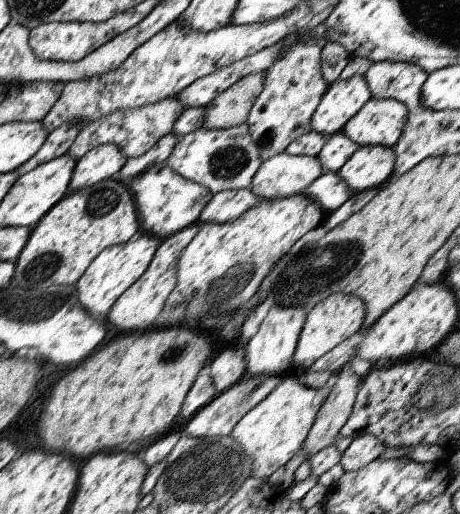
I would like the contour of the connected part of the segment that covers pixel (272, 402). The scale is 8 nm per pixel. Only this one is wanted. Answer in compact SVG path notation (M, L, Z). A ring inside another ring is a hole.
M286 374L283 380L253 410L250 410L229 435L233 437L252 458L252 476L268 479L275 470L302 448L309 430L313 426L321 405L327 400L331 387L318 389L308 387L302 380Z

